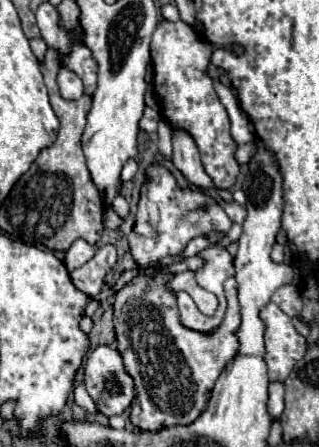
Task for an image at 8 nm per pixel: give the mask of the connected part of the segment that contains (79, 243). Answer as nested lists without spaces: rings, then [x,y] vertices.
[[[77,239],[77,241],[71,245],[71,249],[65,253],[65,267],[67,267],[69,271],[73,271],[73,269],[85,265],[93,255],[95,255],[95,247],[91,247],[91,245],[89,245],[87,241],[83,241],[83,239]]]

